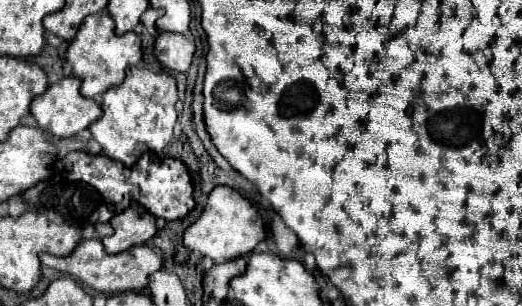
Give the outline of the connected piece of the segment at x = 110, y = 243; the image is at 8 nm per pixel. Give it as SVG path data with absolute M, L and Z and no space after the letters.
M132 204L130 208L126 208L124 212L116 214L110 220L114 234L102 238L104 250L108 254L116 254L116 252L124 252L132 246L144 244L146 240L150 240L156 234L156 220L150 212L146 212L142 206Z

